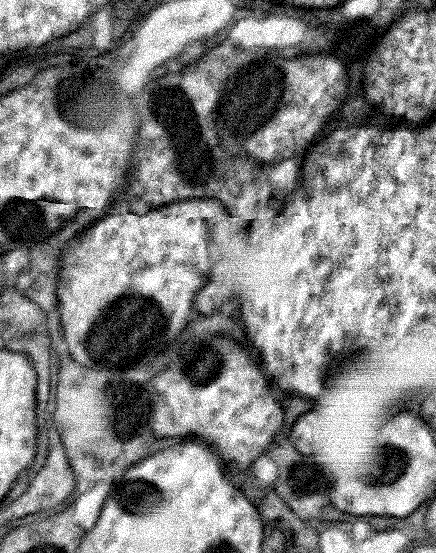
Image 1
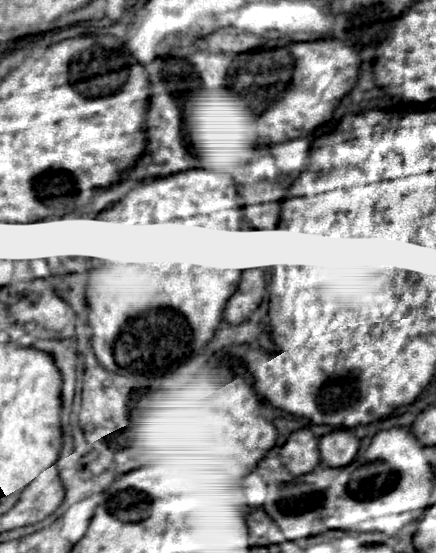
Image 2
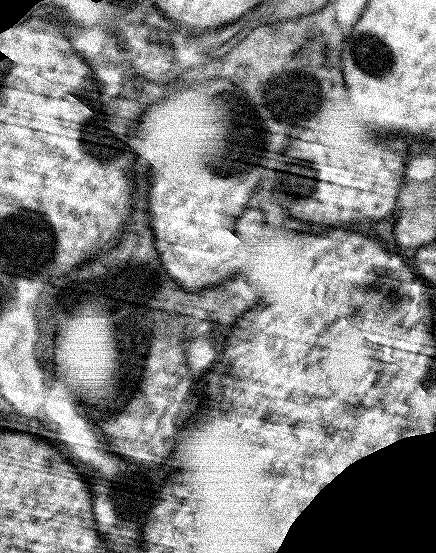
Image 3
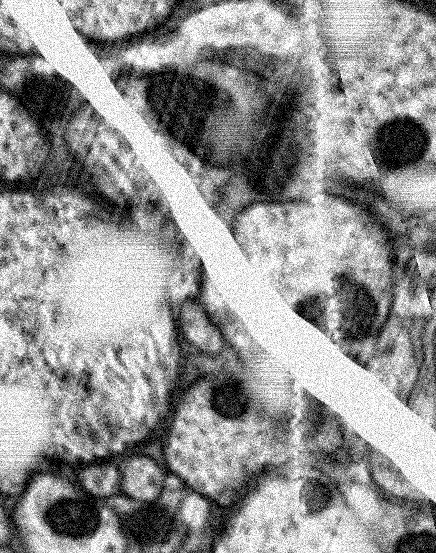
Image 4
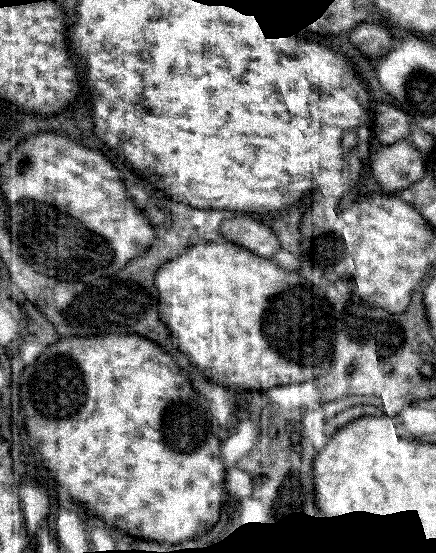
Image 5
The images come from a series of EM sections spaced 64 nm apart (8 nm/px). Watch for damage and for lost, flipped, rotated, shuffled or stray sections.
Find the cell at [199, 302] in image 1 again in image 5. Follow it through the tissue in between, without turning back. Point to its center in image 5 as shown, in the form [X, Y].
[245, 231]

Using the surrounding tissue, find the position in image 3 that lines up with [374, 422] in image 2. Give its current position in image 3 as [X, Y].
[432, 304]

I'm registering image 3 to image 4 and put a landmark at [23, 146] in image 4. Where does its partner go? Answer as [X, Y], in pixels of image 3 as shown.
[188, 497]

